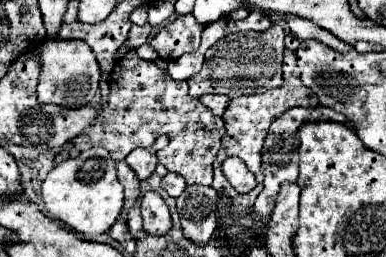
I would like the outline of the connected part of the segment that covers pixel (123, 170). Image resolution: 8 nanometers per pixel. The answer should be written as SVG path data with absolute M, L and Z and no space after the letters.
M117 162L115 168L117 168L117 178L119 178L119 182L125 188L125 208L123 208L123 216L125 216L133 208L135 200L141 194L141 190L139 190L139 178L131 170L131 166L125 164L125 162Z

